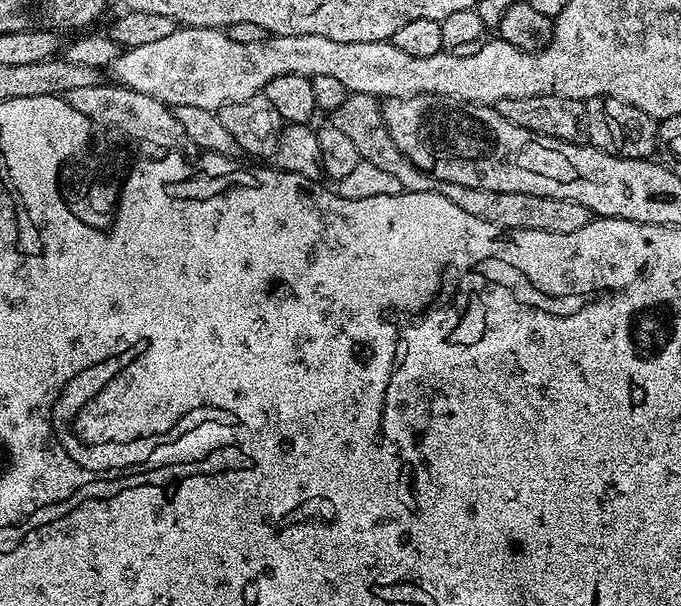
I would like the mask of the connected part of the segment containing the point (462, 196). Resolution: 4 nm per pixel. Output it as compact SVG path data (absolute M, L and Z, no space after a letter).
M348 92L345 101L330 112L330 122L334 126L338 126L338 130L344 131L354 141L354 147L357 148L361 160L380 167L385 174L390 174L393 178L398 178L403 191L437 192L442 194L442 198L450 198L450 202L454 202L454 206L462 206L462 210L466 210L466 214L474 214L474 218L482 218L482 222L486 222L493 229L511 230L517 228L518 230L546 230L547 232L557 232L558 234L574 234L574 230L582 230L582 226L586 226L594 218L592 211L586 206L582 206L582 202L571 200L570 198L550 198L549 196L539 196L538 194L474 190L470 186L458 186L454 182L434 179L430 172L423 172L418 166L414 166L414 162L410 162L406 158L406 154L402 154L402 150L398 150L398 146L394 146L394 138L390 138L390 130L386 130L384 125L381 101L370 94Z

